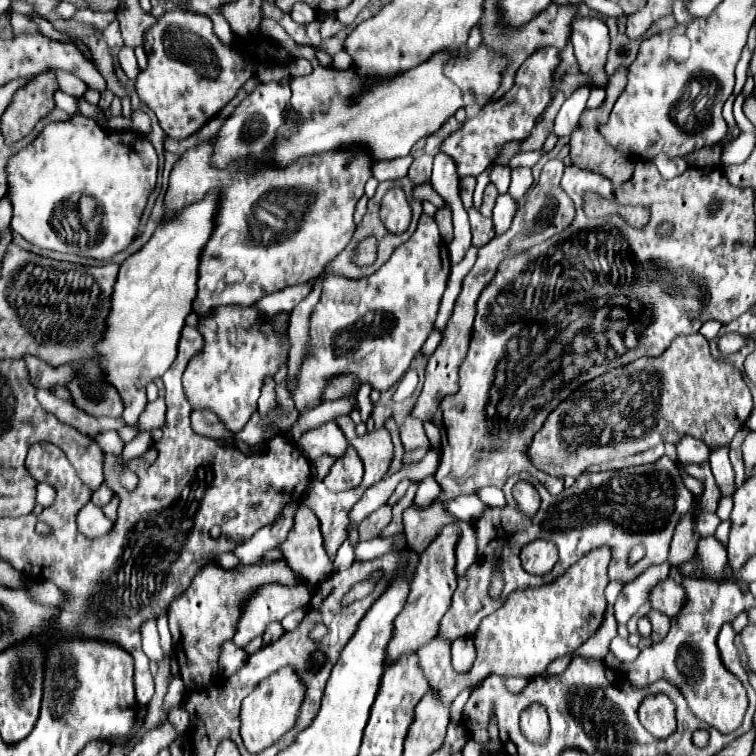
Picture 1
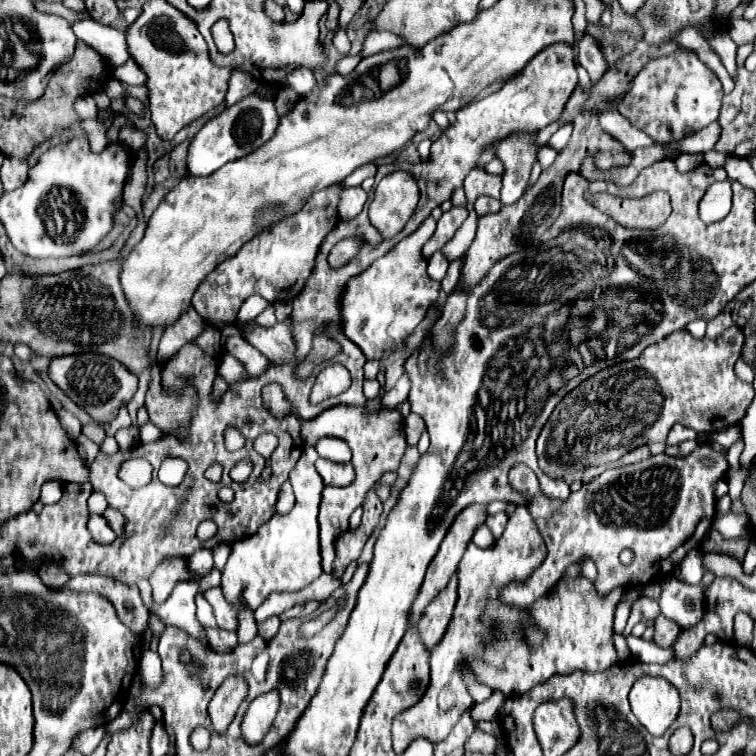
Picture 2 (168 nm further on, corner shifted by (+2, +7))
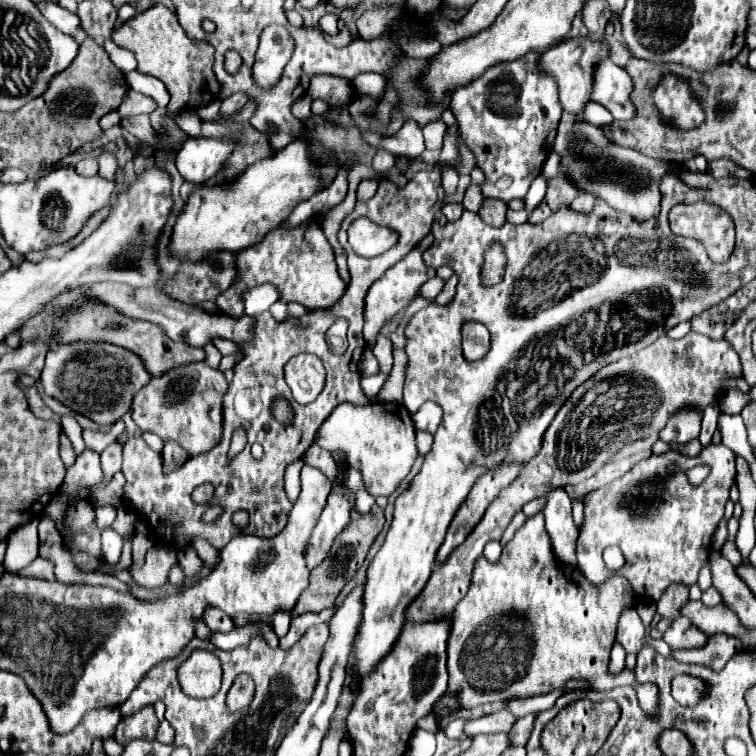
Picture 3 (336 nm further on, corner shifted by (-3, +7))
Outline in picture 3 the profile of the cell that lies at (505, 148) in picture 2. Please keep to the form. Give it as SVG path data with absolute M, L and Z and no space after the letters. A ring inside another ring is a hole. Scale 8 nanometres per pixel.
M526 56L526 60L514 60L510 64L496 64L490 72L484 72L474 84L466 88L458 88L450 98L450 108L458 120L460 138L474 150L478 166L486 174L486 182L482 184L482 192L486 198L500 198L510 202L514 198L524 198L532 180L542 172L544 160L548 158L550 146L556 138L556 128L562 116L562 108L558 104L558 88L554 80L542 76L538 72L540 56Z

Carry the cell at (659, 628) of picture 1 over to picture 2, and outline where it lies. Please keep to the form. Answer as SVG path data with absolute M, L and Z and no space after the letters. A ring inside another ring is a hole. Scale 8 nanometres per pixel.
M659 616L655 620L655 644L661 648L669 648L673 644L673 640L677 640L677 636L681 634L681 628L677 624L673 624L673 620L667 620L665 616Z

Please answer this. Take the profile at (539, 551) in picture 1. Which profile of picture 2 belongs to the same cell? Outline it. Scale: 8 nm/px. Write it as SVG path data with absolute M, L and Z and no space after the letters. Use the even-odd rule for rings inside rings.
M525 506L515 508L513 516L509 518L507 530L495 542L493 548L481 550L473 542L469 542L467 552L461 558L459 568L457 568L459 600L455 604L453 618L447 626L445 636L437 644L437 648L431 650L429 688L427 688L425 696L413 708L401 712L393 720L393 748L397 754L401 754L419 736L425 736L431 742L439 742L439 740L447 738L447 734L455 726L455 720L473 704L473 698L467 692L467 686L465 686L465 682L463 682L463 678L455 666L455 662L461 656L469 656L469 666L471 666L475 678L481 680L481 684L489 684L489 686L493 684L493 690L499 690L505 696L525 694L525 692L529 692L529 688L543 684L545 680L549 680L549 676L555 676L555 674L569 674L569 672L577 672L577 670L603 672L617 662L617 654L615 654L615 646L613 646L613 614L615 614L617 604L627 596L629 588L615 588L609 594L601 596L595 592L593 584L587 578L575 578L575 580L559 580L543 598L539 598L537 602L533 602L525 608L519 608L519 606L513 606L513 604L507 604L501 600L503 586L507 586L509 582L527 580L533 574L533 570L543 564L545 556L547 556L545 542L537 530L533 516L529 514L529 510ZM523 614L529 614L533 624L537 626L537 630L541 630L545 634L545 638L539 646L531 646L525 640Z

